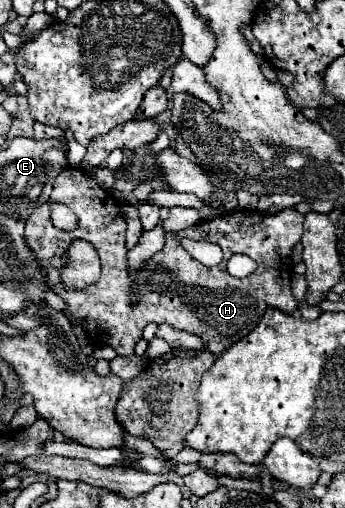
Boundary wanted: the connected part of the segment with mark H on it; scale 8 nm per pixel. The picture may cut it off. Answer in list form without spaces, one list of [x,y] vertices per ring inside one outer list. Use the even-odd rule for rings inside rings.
[[[66,168],[64,172],[58,174],[50,200],[48,204],[38,206],[36,210],[32,210],[32,214],[26,220],[26,242],[28,246],[34,250],[36,258],[40,260],[40,264],[46,268],[50,284],[54,288],[54,292],[64,298],[64,302],[68,304],[70,314],[74,316],[76,324],[82,326],[90,340],[96,346],[110,346],[114,348],[120,356],[130,356],[134,354],[134,344],[142,338],[142,330],[146,328],[146,324],[156,322],[156,324],[170,324],[178,330],[186,330],[190,334],[196,334],[202,338],[204,346],[220,356],[228,346],[232,346],[234,342],[242,340],[244,336],[248,336],[256,324],[260,322],[260,318],[264,316],[266,308],[276,308],[284,314],[292,314],[296,310],[296,300],[292,296],[290,290],[290,280],[292,280],[292,248],[300,242],[302,238],[302,222],[304,216],[300,212],[296,212],[294,208],[286,208],[280,210],[276,214],[260,214],[260,212],[250,212],[250,210],[238,210],[236,214],[226,214],[224,220],[212,220],[212,222],[204,222],[198,226],[192,226],[188,230],[176,232],[176,234],[166,234],[166,244],[160,252],[156,252],[146,264],[144,264],[144,272],[138,274],[136,278],[136,290],[138,290],[138,306],[130,306],[128,298],[130,298],[130,290],[132,290],[132,282],[128,276],[128,260],[126,260],[126,246],[124,246],[124,236],[126,236],[126,222],[120,216],[120,206],[114,200],[112,194],[108,194],[88,172],[76,170],[76,168]],[[58,202],[64,204],[68,208],[74,210],[74,214],[78,216],[78,228],[72,232],[62,232],[58,228],[52,226],[50,222],[50,204]],[[182,238],[192,238],[192,240],[206,240],[206,242],[214,242],[224,250],[224,260],[214,266],[214,268],[206,268],[204,264],[200,264],[198,260],[194,260],[180,244]],[[74,240],[86,240],[90,242],[96,250],[102,250],[102,278],[94,282],[94,296],[82,296],[82,290],[74,290],[74,288],[66,288],[66,286],[58,286],[56,282],[60,282],[60,268],[64,264],[66,258],[66,250],[70,248],[70,244]],[[232,254],[246,254],[250,256],[254,262],[258,262],[258,270],[248,276],[248,278],[232,278],[226,270],[226,262]]]

